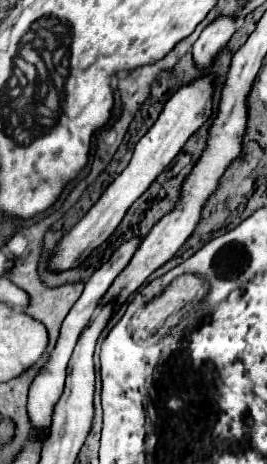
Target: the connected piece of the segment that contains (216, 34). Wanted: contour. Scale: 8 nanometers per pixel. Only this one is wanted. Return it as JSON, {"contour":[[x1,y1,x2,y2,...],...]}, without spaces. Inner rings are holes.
{"contour":[[218,16,214,22,210,22,200,38,194,42,194,60,198,68,210,66,218,52,226,46,230,36,236,32,236,18,234,16]]}

